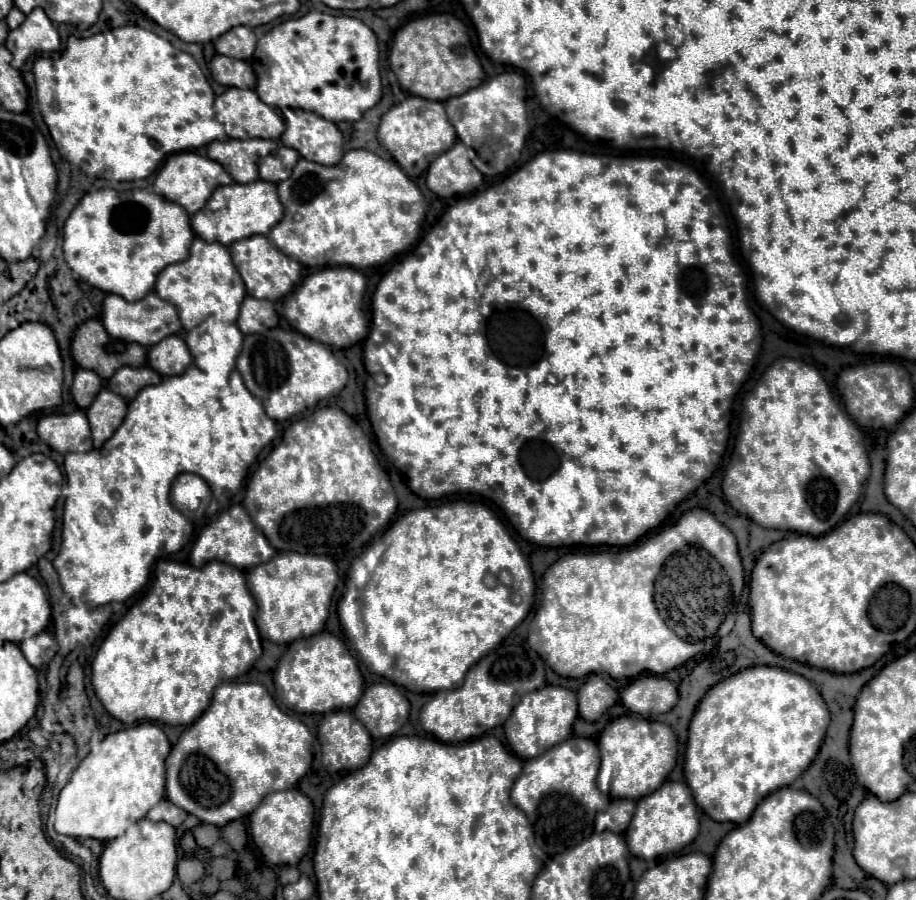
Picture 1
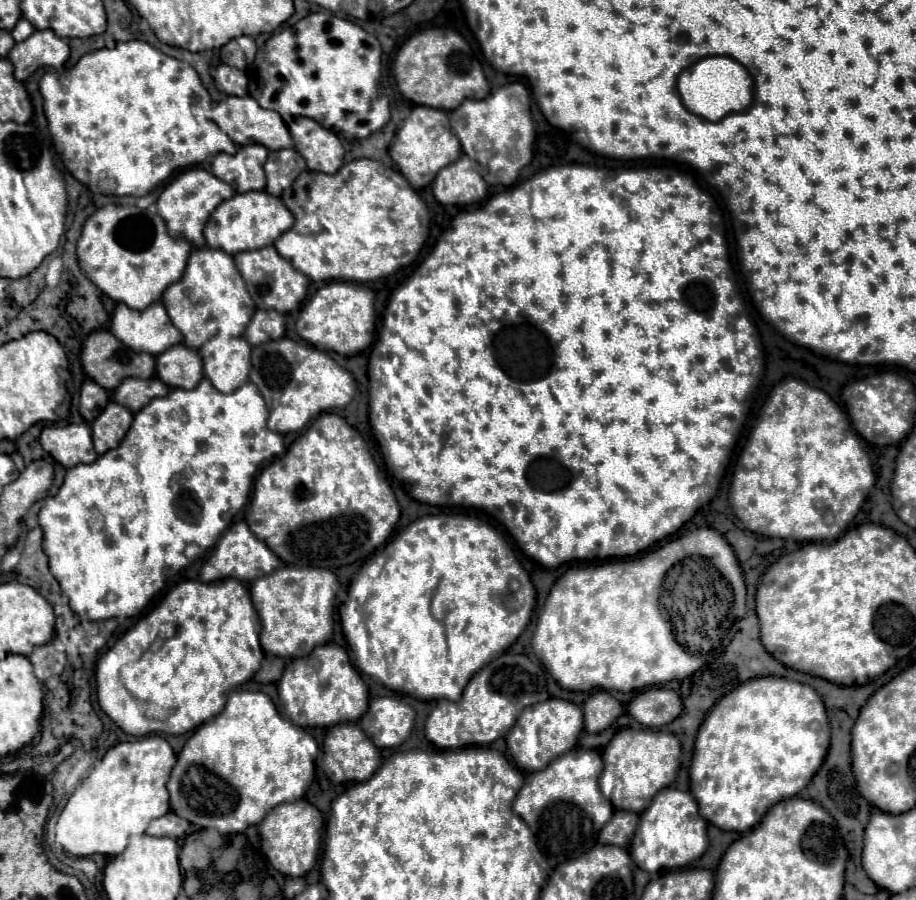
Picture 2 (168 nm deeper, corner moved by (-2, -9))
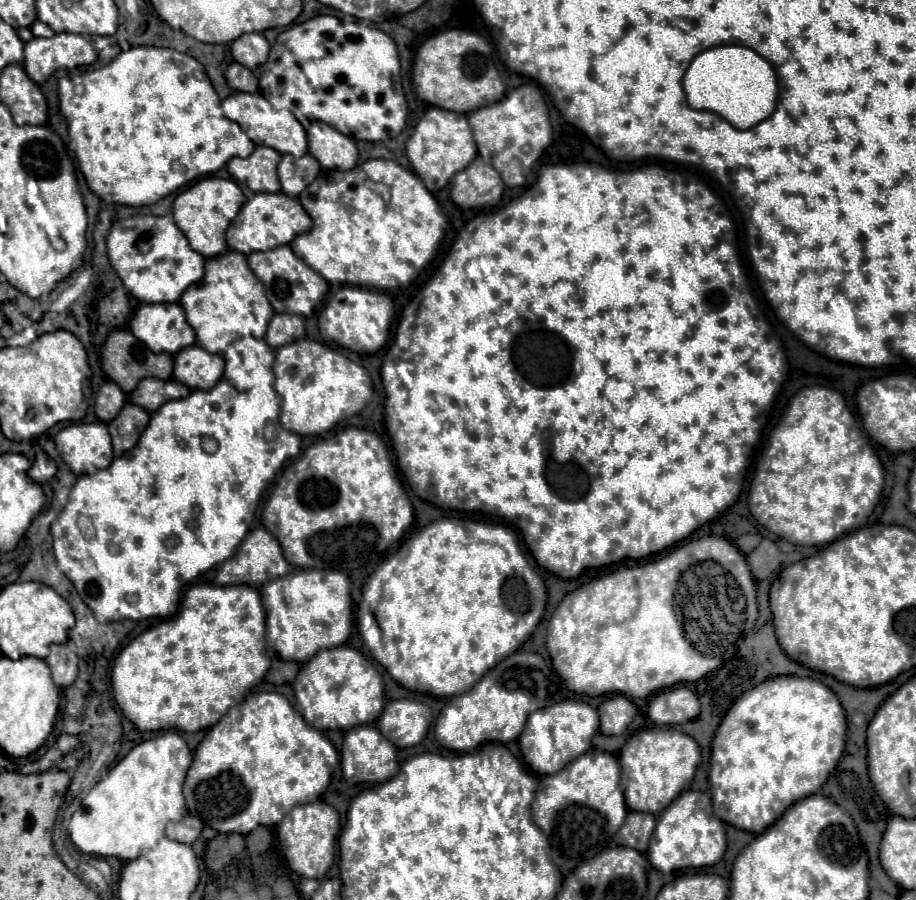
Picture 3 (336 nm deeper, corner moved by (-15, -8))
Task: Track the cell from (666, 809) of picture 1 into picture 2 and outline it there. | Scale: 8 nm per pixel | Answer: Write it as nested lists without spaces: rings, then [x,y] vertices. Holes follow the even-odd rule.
[[[667,787],[653,797],[649,809],[641,813],[641,823],[631,841],[631,857],[639,868],[647,872],[650,881],[664,870],[675,870],[697,861],[707,849],[707,821],[697,811],[697,801],[681,789]]]

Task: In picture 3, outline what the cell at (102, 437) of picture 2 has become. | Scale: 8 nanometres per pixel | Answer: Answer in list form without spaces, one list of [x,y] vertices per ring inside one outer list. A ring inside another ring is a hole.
[[[126,404],[120,410],[120,416],[116,416],[116,420],[108,422],[114,456],[124,454],[138,442],[140,434],[148,426],[148,420],[150,420],[150,414],[144,412],[144,408],[140,408],[136,404]]]

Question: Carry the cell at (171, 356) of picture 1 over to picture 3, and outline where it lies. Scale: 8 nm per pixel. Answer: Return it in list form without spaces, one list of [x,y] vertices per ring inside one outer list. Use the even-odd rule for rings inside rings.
[[[188,346],[174,356],[174,380],[192,390],[208,390],[224,374],[224,358],[204,352],[200,346]]]

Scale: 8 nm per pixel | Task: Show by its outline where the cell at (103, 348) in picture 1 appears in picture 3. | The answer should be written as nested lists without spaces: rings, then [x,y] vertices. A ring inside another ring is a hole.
[[[114,330],[104,342],[100,360],[102,360],[102,370],[106,372],[106,376],[112,382],[120,384],[120,388],[124,392],[132,392],[136,388],[136,384],[146,376],[160,378],[160,380],[170,380],[172,378],[172,356],[166,354],[166,352],[160,352],[160,354],[150,352],[140,340],[136,340],[132,336],[130,330]]]

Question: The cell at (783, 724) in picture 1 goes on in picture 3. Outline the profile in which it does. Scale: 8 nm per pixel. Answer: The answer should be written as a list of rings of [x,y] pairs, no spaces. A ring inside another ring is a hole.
[[[776,676],[776,678],[768,678],[766,682],[754,686],[752,690],[744,692],[730,706],[730,710],[722,718],[722,722],[720,722],[716,734],[714,734],[714,740],[712,740],[712,758],[710,758],[708,782],[710,782],[710,794],[712,794],[712,808],[714,808],[716,816],[722,822],[726,822],[730,826],[736,826],[740,830],[748,830],[748,832],[756,832],[756,834],[764,832],[768,826],[772,826],[776,822],[778,816],[782,816],[782,812],[790,804],[794,804],[794,802],[798,802],[798,800],[802,800],[802,798],[806,798],[806,796],[810,796],[810,794],[814,794],[816,790],[822,788],[822,784],[828,780],[832,768],[836,768],[836,764],[838,764],[838,760],[840,760],[840,756],[844,752],[844,738],[846,738],[846,716],[844,716],[844,708],[840,706],[838,696],[828,686],[824,686],[818,680],[798,678],[798,676]]]

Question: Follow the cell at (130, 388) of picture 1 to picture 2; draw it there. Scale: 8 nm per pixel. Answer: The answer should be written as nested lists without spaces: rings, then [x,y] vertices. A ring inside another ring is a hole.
[[[129,377],[113,391],[113,401],[131,409],[131,413],[137,413],[147,405],[147,401],[155,397],[165,397],[169,393],[169,387],[163,385],[157,377],[151,379],[133,379]]]

